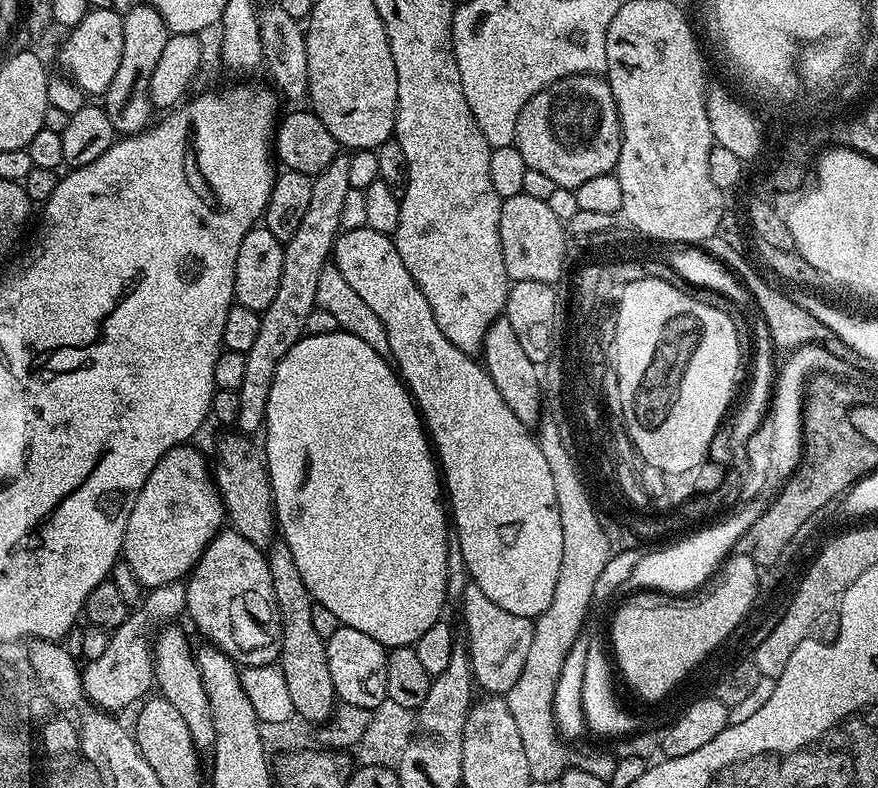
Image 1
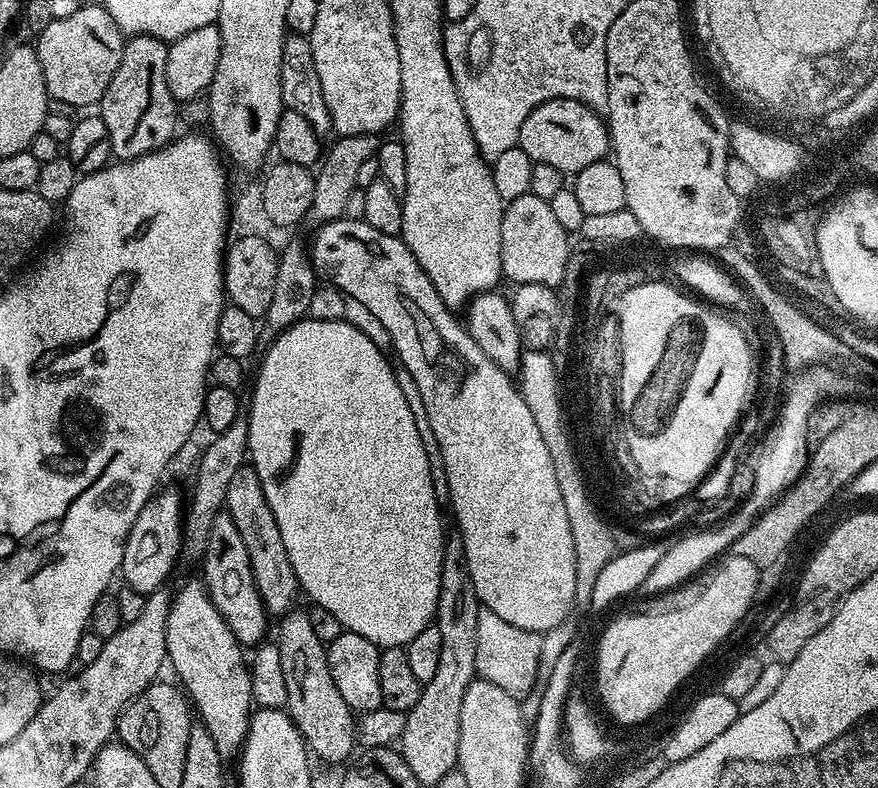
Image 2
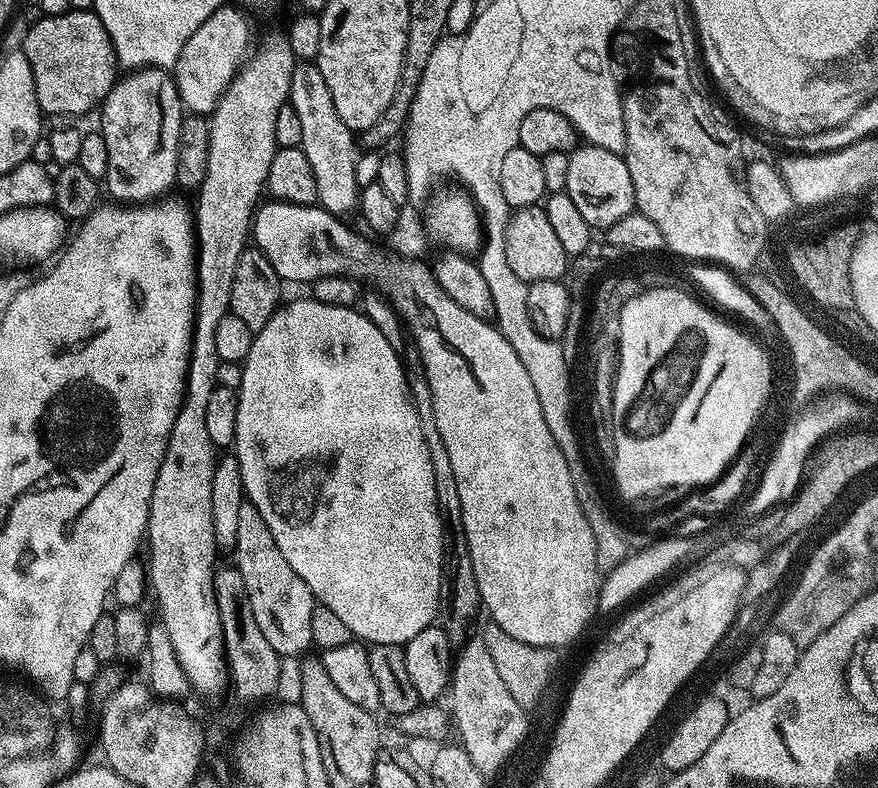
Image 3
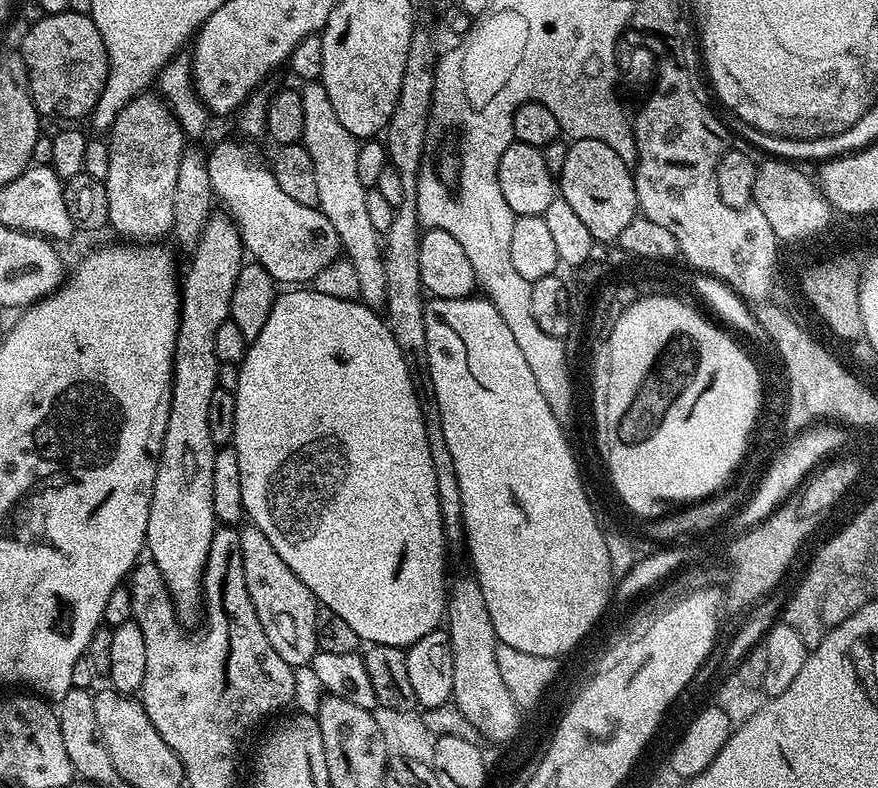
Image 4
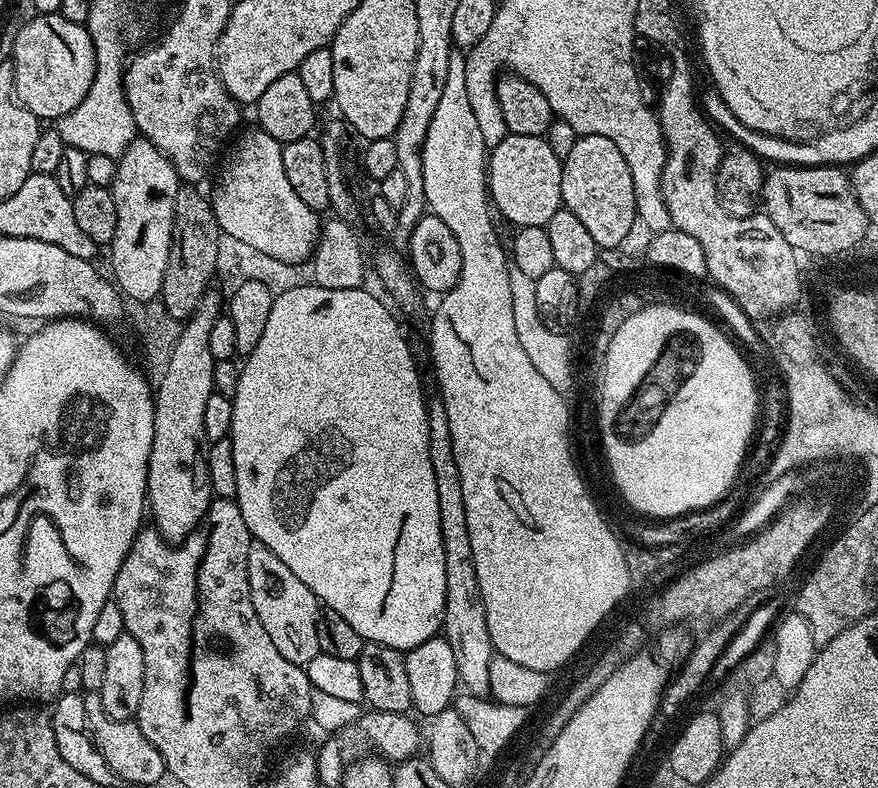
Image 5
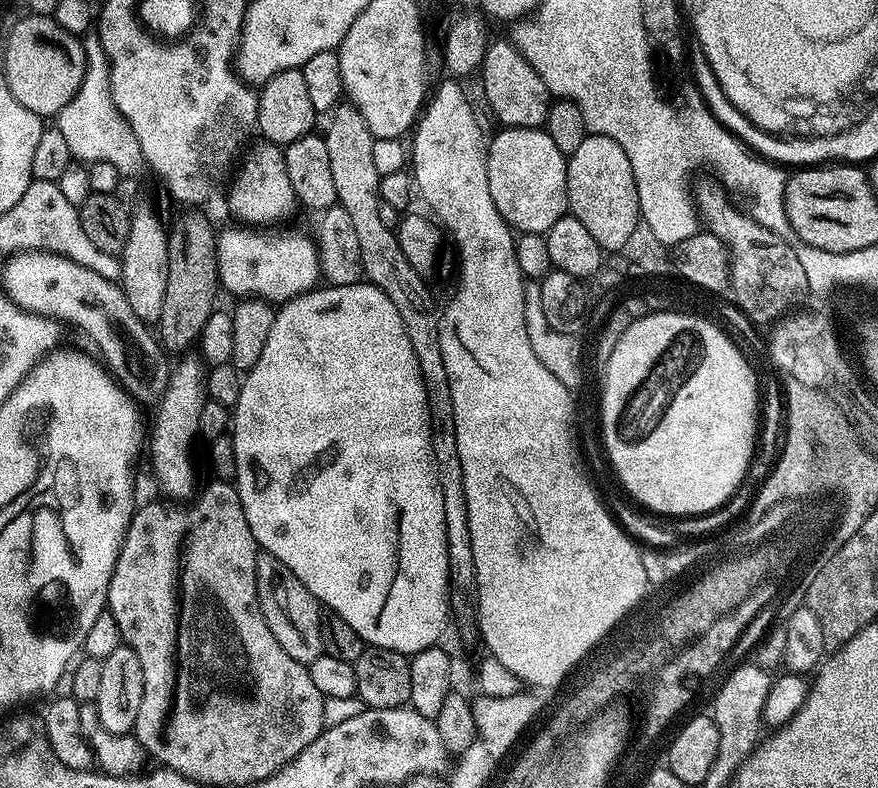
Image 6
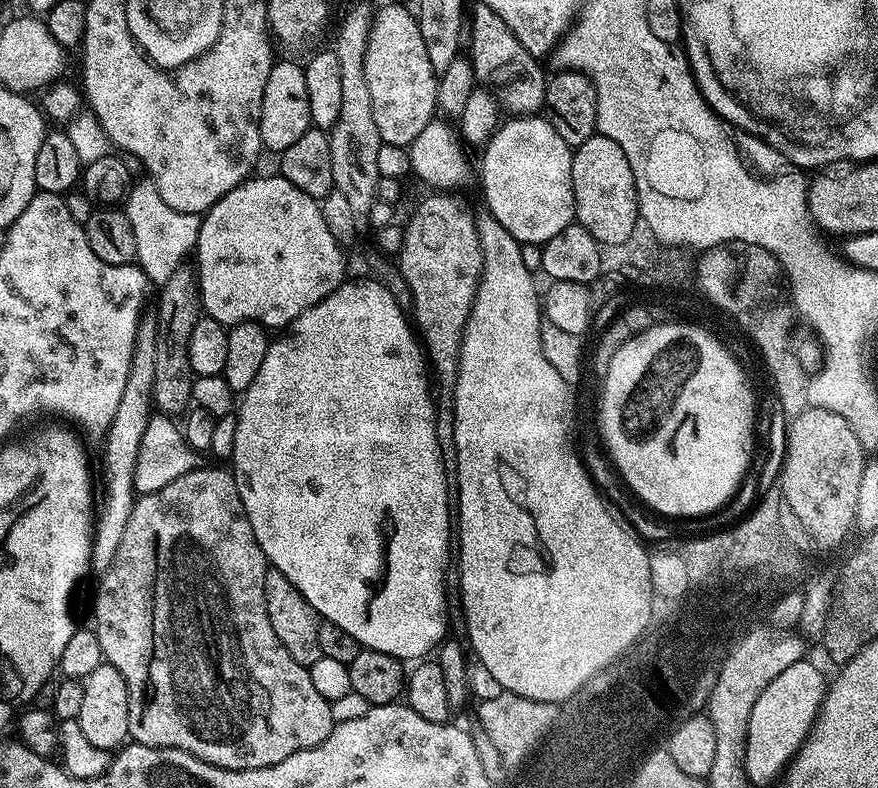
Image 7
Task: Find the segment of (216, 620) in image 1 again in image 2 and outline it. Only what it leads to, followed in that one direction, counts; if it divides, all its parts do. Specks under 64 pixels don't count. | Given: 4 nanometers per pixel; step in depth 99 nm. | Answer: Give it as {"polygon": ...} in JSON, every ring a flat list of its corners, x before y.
{"polygon":[[226,510,220,512,218,518,214,518,214,526,210,526,210,539,206,546,202,571,204,571,202,579,208,590,208,596,237,640,244,646,259,645,268,632,270,617,258,594,258,586,254,586,250,558,246,554,246,546,242,546,242,538,238,538,238,526,234,526]]}

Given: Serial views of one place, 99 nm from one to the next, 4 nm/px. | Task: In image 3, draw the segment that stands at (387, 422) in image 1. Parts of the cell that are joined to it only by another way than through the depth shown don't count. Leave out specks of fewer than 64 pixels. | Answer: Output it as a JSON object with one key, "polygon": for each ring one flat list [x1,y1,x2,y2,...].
{"polygon":[[311,298,292,300,287,304,288,301,277,308,270,318,270,322,266,322,266,326,262,326,262,330,253,335,250,354,242,362,242,386,238,390,240,393,238,398,238,430,236,431,234,455,240,467,240,477,244,483,244,494,247,503,253,504,258,510,258,514,262,514,262,518,266,518,266,526,270,526,270,534,274,534,274,542,278,542,278,550,282,550,282,555,286,557,286,562,290,562,290,566,294,566,294,571,301,576,302,582,306,582,306,586,310,586,313,597,319,603,330,606,330,610,334,610,334,614,338,614,338,618,342,618,342,622,346,622,346,626,352,631,353,637,359,638,369,645,398,644,403,646,408,643,410,638,414,638,414,634,418,634,418,630,426,630,433,627,439,610,439,588,442,586,443,576,443,532,442,521,438,514,437,495,434,492,434,466,431,465,430,451,427,449,426,441,422,436,419,416,412,403,412,396,408,391,408,376,405,372,405,367,402,365,399,355,391,350,388,342,384,340,381,332,378,331,377,326,374,326,374,322,363,311,356,308,326,306]]}

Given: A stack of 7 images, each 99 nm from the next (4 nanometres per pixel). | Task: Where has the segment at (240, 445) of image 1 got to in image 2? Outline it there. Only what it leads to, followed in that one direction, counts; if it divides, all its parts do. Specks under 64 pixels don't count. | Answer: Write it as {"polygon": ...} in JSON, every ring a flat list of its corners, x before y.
{"polygon":[[243,466,234,474,230,486,226,489,224,507,234,526,238,526,238,538,242,538,242,546,246,546,246,554,250,558,254,586,258,586,258,594,269,617,279,618,292,611,297,603,296,592,298,596,294,566,290,566,290,554,286,554,286,545,282,543,282,530,278,530,274,510,270,510,270,502,266,502,266,490,262,490,262,482,252,467]]}

